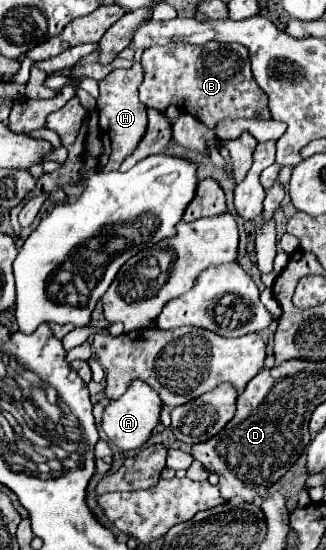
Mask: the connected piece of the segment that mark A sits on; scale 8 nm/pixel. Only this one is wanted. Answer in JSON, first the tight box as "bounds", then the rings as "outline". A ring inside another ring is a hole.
{"bounds":[102,379,162,451],"outline":[[[134,379],[120,399],[114,399],[106,405],[102,413],[102,431],[122,451],[140,449],[150,439],[156,423],[160,421],[160,411],[162,411],[162,399],[158,397],[158,393],[146,381]]]}

